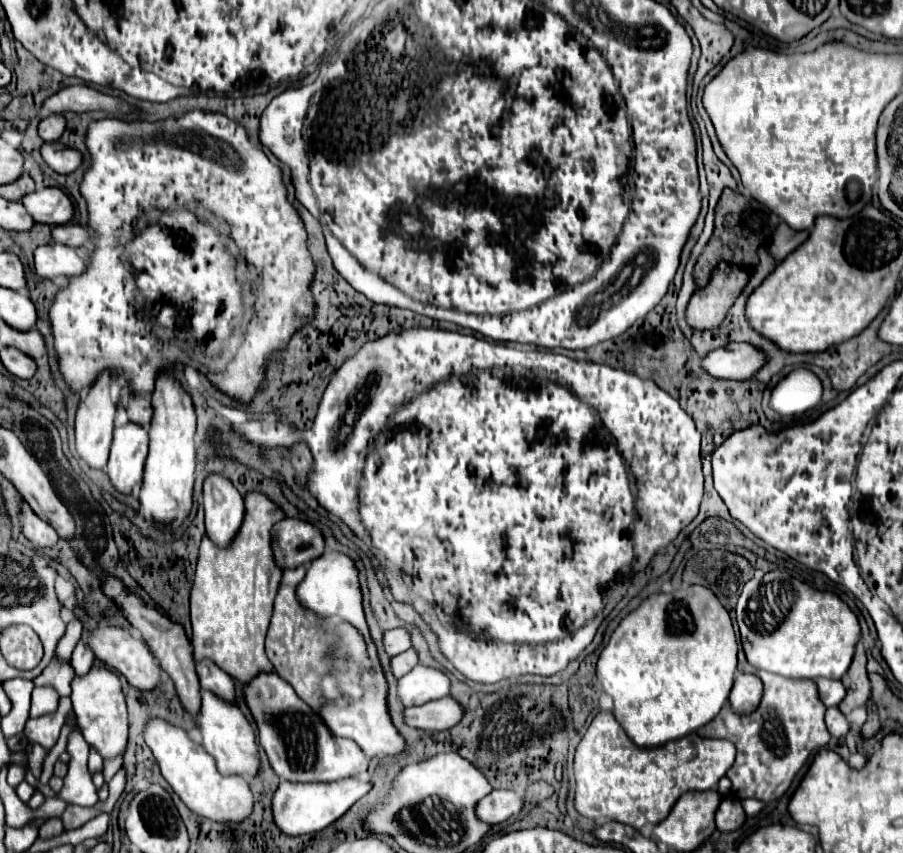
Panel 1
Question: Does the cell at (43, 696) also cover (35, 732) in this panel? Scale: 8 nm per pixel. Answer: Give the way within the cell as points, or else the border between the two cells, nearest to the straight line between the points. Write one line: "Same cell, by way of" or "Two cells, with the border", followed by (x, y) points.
Two cells, with the border (29, 718), (34, 719), (51, 713), (55, 713), (57, 707), (59, 706), (59, 699), (61, 697)

